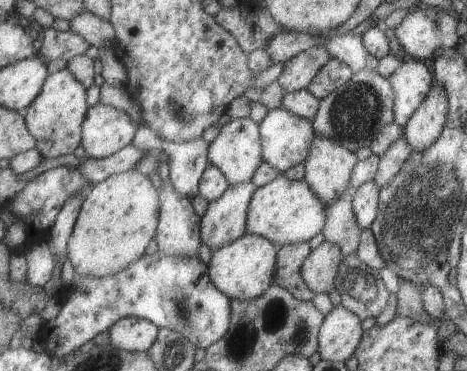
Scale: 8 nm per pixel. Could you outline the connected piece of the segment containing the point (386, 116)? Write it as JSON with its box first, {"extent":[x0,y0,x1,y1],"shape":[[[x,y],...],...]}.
{"extent":[311,70,394,154],"shape":[[[364,70],[352,73],[352,77],[348,81],[345,81],[341,86],[335,87],[329,95],[321,99],[318,111],[311,123],[314,132],[324,136],[326,139],[331,139],[341,145],[341,148],[355,154],[358,149],[371,146],[371,143],[377,139],[375,135],[379,132],[379,129],[383,130],[385,125],[394,122],[393,107],[394,92],[388,79],[381,77],[373,70]]]}

